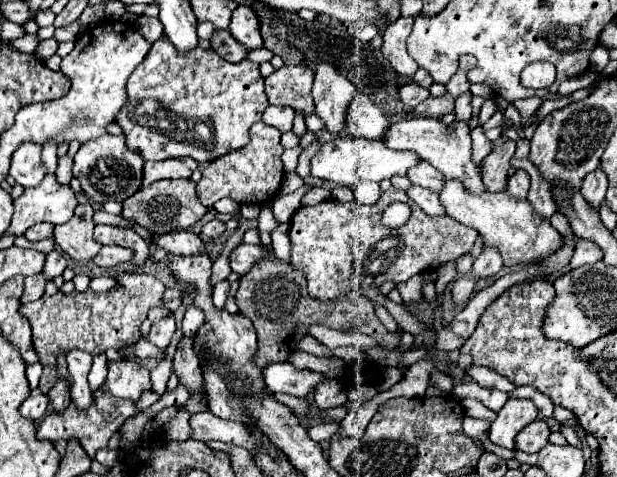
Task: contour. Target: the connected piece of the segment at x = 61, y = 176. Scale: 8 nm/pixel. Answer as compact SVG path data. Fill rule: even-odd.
M64 156L64 158L58 158L58 168L54 172L58 184L62 186L70 186L70 180L74 178L72 176L72 158L70 156Z

